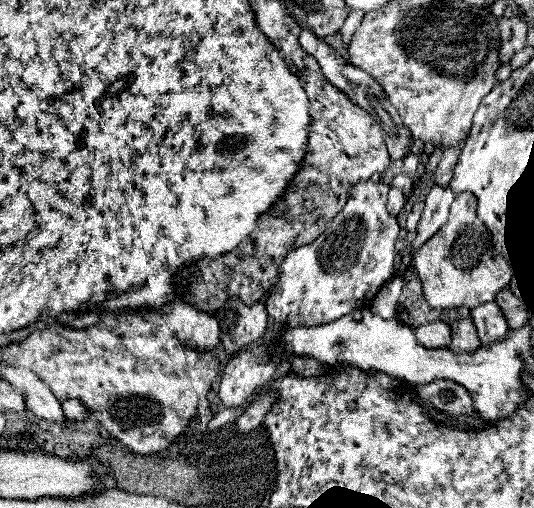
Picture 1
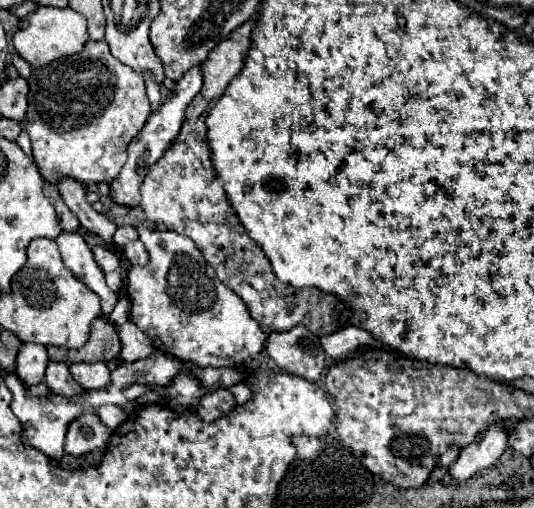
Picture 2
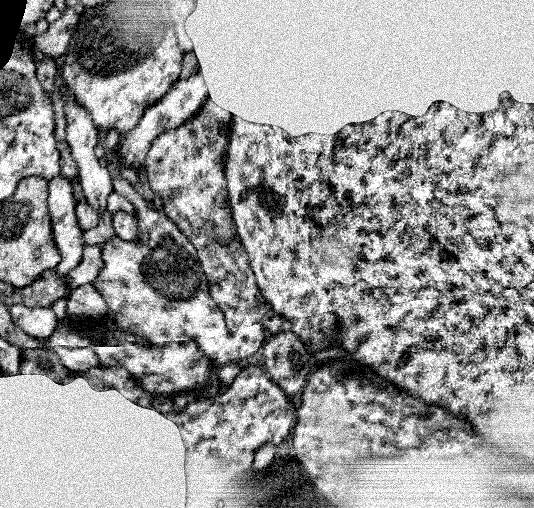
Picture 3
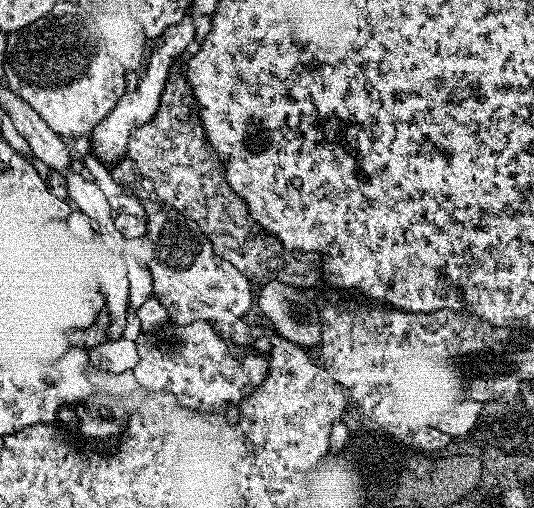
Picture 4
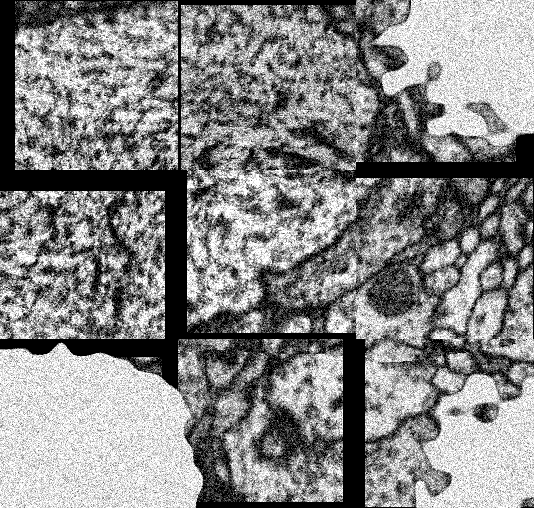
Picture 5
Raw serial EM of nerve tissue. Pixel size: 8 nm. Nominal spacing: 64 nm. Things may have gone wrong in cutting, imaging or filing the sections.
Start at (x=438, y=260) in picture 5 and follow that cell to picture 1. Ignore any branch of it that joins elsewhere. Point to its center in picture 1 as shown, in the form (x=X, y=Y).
(x=404, y=183)

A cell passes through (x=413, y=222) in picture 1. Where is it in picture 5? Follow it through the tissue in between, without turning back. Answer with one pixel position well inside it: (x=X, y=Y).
(x=490, y=278)

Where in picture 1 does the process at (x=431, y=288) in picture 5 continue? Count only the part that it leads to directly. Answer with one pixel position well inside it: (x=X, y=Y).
(x=394, y=202)

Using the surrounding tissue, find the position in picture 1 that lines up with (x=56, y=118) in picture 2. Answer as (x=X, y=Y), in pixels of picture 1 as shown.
(x=465, y=56)

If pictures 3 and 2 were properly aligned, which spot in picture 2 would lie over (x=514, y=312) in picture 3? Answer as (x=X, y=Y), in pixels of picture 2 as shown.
(x=486, y=260)

